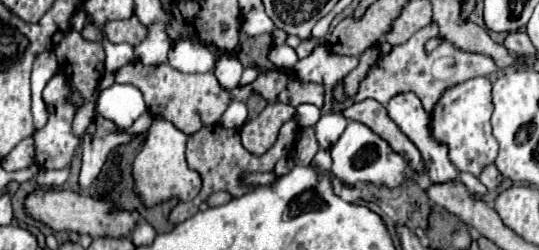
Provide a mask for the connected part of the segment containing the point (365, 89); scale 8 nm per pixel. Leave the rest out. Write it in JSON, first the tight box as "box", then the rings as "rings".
{"box":[354,23,498,113],"rings":[[[430,23],[424,29],[416,31],[406,43],[396,45],[390,55],[382,55],[376,61],[376,65],[370,67],[368,75],[360,83],[360,91],[354,97],[354,101],[358,103],[358,101],[364,101],[364,99],[376,99],[378,103],[386,105],[392,97],[412,91],[422,101],[422,107],[430,113],[432,107],[436,105],[436,99],[440,99],[440,95],[448,87],[452,87],[456,83],[464,83],[464,79],[472,79],[476,75],[486,77],[486,75],[498,71],[498,67],[486,55],[468,55],[464,51],[456,51],[456,47],[448,47],[448,43],[440,43],[434,49],[434,51],[442,51],[438,57],[434,53],[426,53],[424,45],[432,37],[436,37],[436,23]]]}

